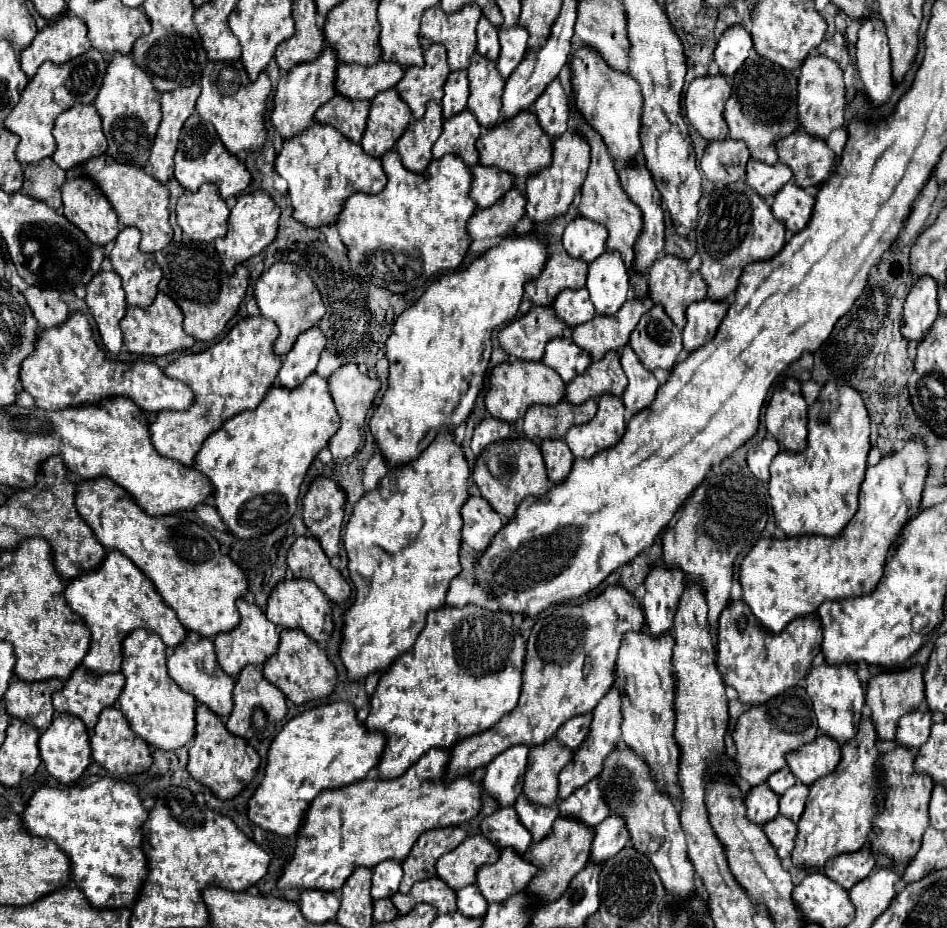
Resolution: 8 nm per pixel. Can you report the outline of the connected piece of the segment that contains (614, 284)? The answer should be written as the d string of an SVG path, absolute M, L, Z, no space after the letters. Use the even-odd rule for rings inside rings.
M604 251L590 263L586 289L598 315L614 315L626 301L630 273L616 251Z

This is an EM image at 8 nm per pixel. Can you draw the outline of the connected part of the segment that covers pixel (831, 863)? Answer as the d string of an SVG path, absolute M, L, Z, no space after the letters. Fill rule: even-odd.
M862 851L856 853L846 853L846 855L836 855L834 859L828 859L824 865L824 875L836 883L840 883L846 891L856 885L858 881L866 879L874 867L876 859L872 855L866 855Z

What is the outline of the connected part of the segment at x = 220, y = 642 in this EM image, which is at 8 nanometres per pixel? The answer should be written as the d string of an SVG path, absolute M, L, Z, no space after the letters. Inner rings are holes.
M238 599L236 607L240 611L240 623L238 627L234 627L228 633L218 633L214 637L214 647L216 647L216 657L220 667L230 675L236 677L244 665L252 663L252 665L262 665L270 655L276 653L278 649L278 627L274 627L274 623L270 623L264 615L264 611L256 605L256 603L248 603L246 599Z

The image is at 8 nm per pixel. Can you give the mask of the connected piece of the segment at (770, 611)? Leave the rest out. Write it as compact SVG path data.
M908 441L904 449L868 467L860 487L860 509L838 537L760 539L740 565L742 599L760 625L770 633L780 633L792 619L818 611L824 601L872 593L882 579L890 545L920 509L926 475L928 453L924 445Z

